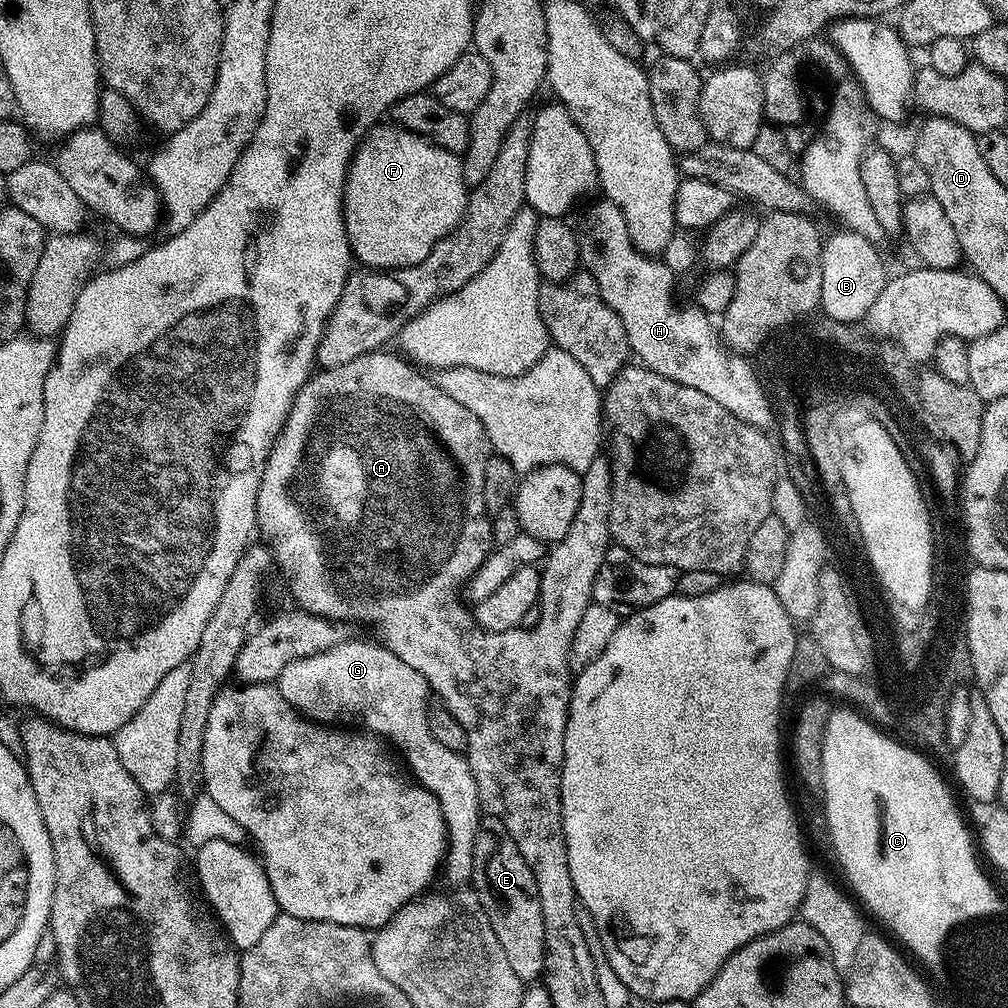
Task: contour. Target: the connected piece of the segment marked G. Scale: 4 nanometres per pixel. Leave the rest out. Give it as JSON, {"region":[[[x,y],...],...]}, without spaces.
{"region":[[[349,638],[322,654],[310,654],[306,658],[298,658],[298,662],[290,662],[290,666],[282,670],[278,687],[282,698],[286,698],[286,702],[290,702],[290,706],[301,716],[324,726],[332,726],[340,722],[336,720],[364,720],[363,727],[369,733],[383,738],[393,749],[396,747],[404,755],[409,768],[407,771],[411,773],[416,783],[430,790],[434,798],[438,798],[438,806],[446,822],[448,851],[442,865],[443,875],[448,875],[449,885],[467,885],[471,881],[474,866],[474,838],[482,819],[478,786],[474,786],[474,774],[470,774],[467,759],[461,753],[446,750],[446,746],[442,746],[442,742],[438,742],[438,738],[430,734],[428,721],[430,689],[424,681],[424,676],[418,674],[418,670],[413,670],[411,666],[406,666],[406,662],[398,658],[398,654],[394,654],[383,644],[379,642],[363,644],[360,640]]]}

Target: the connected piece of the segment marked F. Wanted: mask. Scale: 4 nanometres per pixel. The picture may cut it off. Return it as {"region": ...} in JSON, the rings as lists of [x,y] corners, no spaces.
{"region":[[[391,122],[372,129],[356,147],[348,177],[344,183],[344,225],[352,255],[368,270],[395,270],[420,264],[434,250],[436,243],[450,234],[464,217],[469,185],[457,153],[440,148],[425,136]]]}

